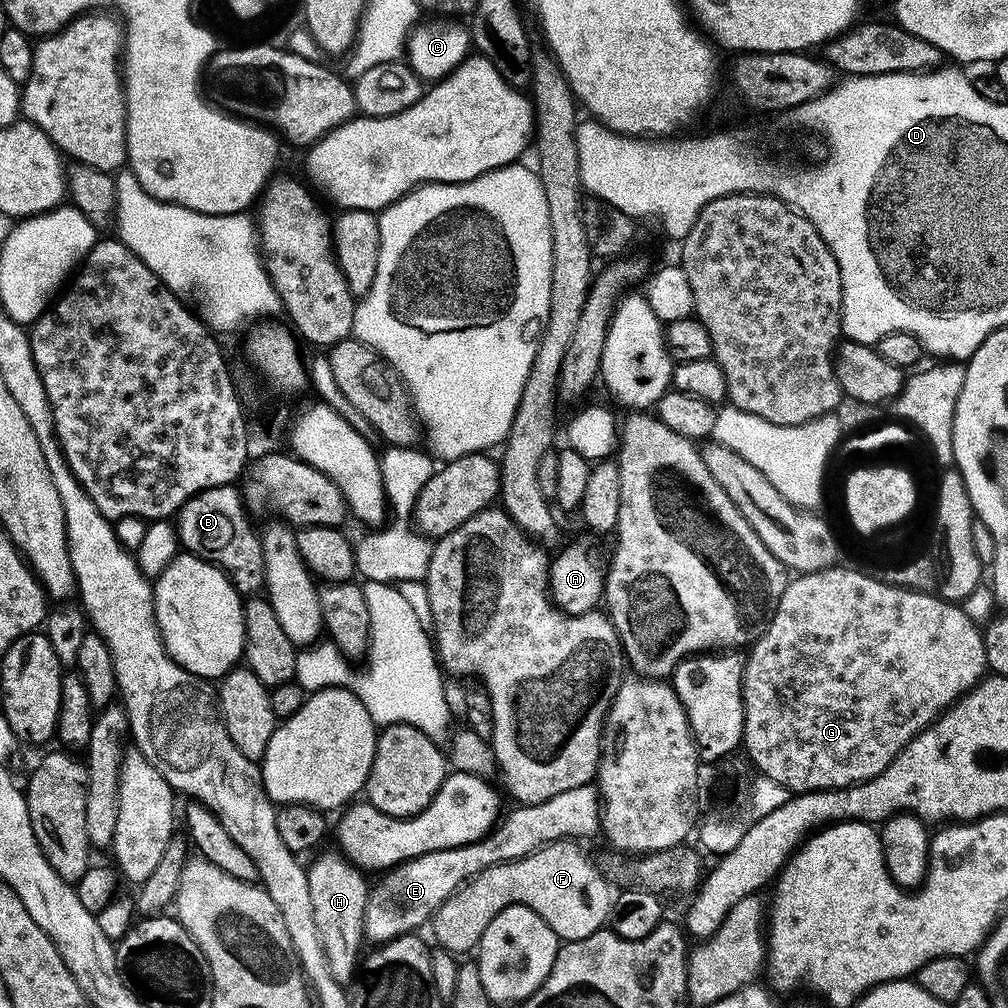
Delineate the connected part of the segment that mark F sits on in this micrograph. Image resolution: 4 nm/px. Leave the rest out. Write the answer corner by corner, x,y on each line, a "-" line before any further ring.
572,838
556,840
521,860
488,868
463,884
430,921
430,929
436,935
435,943
453,954
468,952
471,948
473,951
482,934
486,934
486,926
511,904
534,910
534,914
541,916
564,942
599,932
610,916
610,885
576,844
579,843

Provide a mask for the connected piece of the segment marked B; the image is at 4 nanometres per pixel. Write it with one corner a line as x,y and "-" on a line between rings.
235,483
223,484
194,494
175,517
176,534
189,553
219,566
241,594
256,594
265,587
261,533
252,529
241,489

